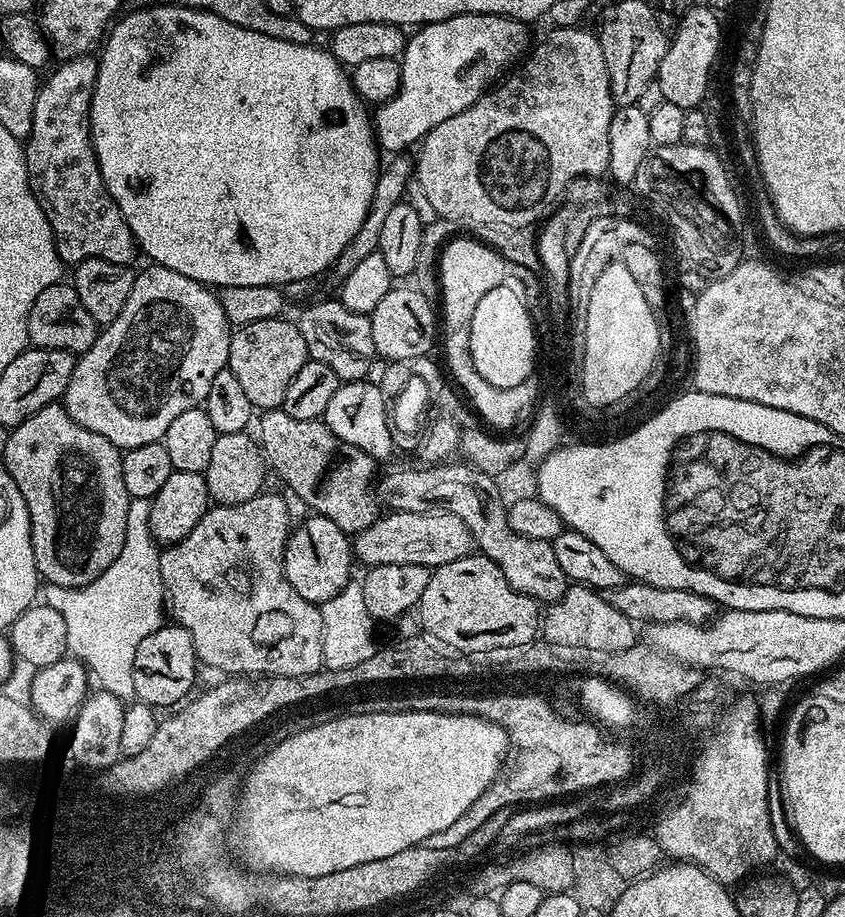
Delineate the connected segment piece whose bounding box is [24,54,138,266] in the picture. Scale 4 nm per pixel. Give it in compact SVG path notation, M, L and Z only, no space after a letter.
M85 54L76 56L73 60L65 60L58 64L58 68L41 83L38 94L34 98L34 126L30 130L27 141L24 144L24 161L26 162L26 170L28 171L28 185L34 194L34 198L38 198L38 206L42 206L42 210L46 214L46 218L52 227L52 233L56 239L56 249L61 260L65 265L75 266L80 264L86 258L102 258L106 262L114 262L115 264L131 265L132 259L138 256L138 245L134 234L130 230L130 226L126 226L126 218L122 218L122 210L118 210L118 206L112 201L111 194L106 190L104 179L100 173L100 167L96 161L96 152L92 148L92 95L96 89L96 69L98 60L95 55Z

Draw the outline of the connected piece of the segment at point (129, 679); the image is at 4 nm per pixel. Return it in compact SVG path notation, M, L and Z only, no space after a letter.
M132 498L128 501L128 537L122 546L122 554L110 562L110 566L101 576L94 578L81 588L63 588L48 584L43 589L43 603L48 604L58 614L62 614L62 622L66 622L66 642L68 652L80 660L94 677L101 689L109 692L117 699L128 702L136 695L134 690L134 654L142 642L154 630L162 627L163 616L166 616L166 593L160 569L160 553L150 530L150 503L144 498Z

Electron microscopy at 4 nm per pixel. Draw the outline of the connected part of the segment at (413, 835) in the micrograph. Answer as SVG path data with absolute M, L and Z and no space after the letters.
M404 712L401 716L355 716L349 720L336 720L336 724L324 724L316 727L316 732L304 732L296 740L287 740L284 748L276 748L260 772L248 780L246 800L244 802L244 830L238 835L248 860L260 874L279 874L281 876L305 876L318 878L322 874L334 874L338 870L350 870L350 866L362 866L362 862L374 862L378 858L390 858L398 850L423 845L431 836L439 837L454 822L462 818L478 802L478 798L501 775L502 765L509 755L508 736L503 728L494 722L477 716L459 716L445 712Z

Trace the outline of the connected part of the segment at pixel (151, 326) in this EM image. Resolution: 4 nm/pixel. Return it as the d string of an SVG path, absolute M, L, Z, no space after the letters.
M149 263L145 272L136 272L134 290L122 306L122 314L114 318L97 335L92 348L79 353L74 374L62 397L64 410L86 430L102 434L115 448L127 450L163 441L170 422L178 414L203 405L214 374L228 367L233 325L228 323L219 295L211 287L178 274L161 264Z

